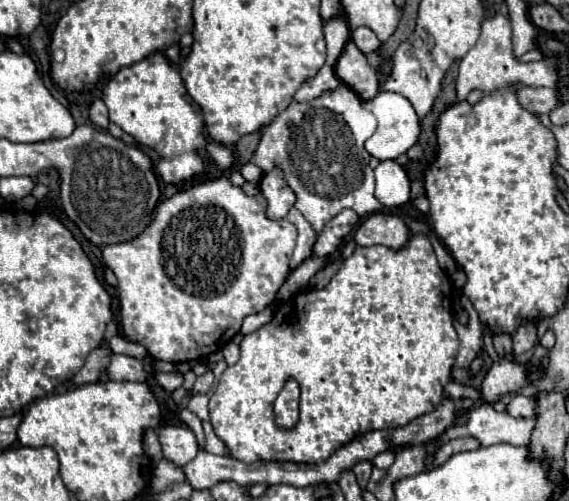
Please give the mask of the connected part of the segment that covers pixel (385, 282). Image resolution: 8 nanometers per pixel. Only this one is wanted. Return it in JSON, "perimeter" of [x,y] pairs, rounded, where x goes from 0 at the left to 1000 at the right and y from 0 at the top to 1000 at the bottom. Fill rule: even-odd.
{"perimeter":[[[726,469],[726,477],[715,485],[715,493],[708,493],[701,501],[691,501],[684,493],[673,493],[673,489],[627,493],[624,505],[603,521],[599,537],[592,541],[592,549],[582,557],[582,565],[575,573],[533,581],[518,593],[518,605],[529,609],[533,625],[504,625],[508,633],[501,637],[501,645],[504,645],[501,653],[466,657],[464,651],[427,673],[424,717],[392,741],[381,774],[367,800],[367,840],[374,848],[378,868],[399,888],[406,912],[431,920],[431,924],[445,924],[445,920],[568,924],[596,892],[613,888],[624,872],[631,872],[645,860],[698,856],[698,852],[715,848],[719,840],[740,832],[740,824],[754,824],[754,816],[761,816],[761,808],[768,808],[768,800],[775,800],[779,776],[793,760],[793,737],[796,737],[796,725],[800,725],[800,713],[807,701],[807,673],[803,673],[803,661],[800,661],[796,637],[793,637],[793,585],[796,585],[796,573],[768,525],[761,489],[743,469]],[[504,756],[518,756],[525,768],[525,780],[529,780],[529,788],[525,788],[525,840],[515,856],[497,856],[497,852],[483,848],[483,828],[480,826],[482,800],[494,784],[494,776],[501,772]]]}

